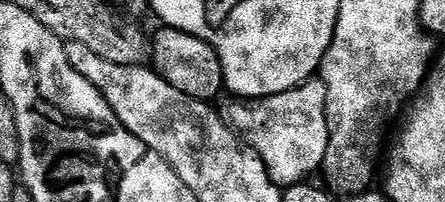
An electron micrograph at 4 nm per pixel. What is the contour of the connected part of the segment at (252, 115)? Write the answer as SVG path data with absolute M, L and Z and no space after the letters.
M310 81L300 89L295 91L285 91L281 95L270 98L268 101L237 101L233 108L230 109L229 115L227 114L227 122L230 127L238 133L238 135L249 144L250 147L255 148L259 153L259 157L265 162L265 166L269 168L270 175L273 176L273 182L278 185L292 185L292 184L304 184L308 175L313 175L321 166L325 163L325 154L329 151L329 127L331 131L331 119L325 116L325 106L331 103L331 91L324 87L323 84L317 83L318 81Z

